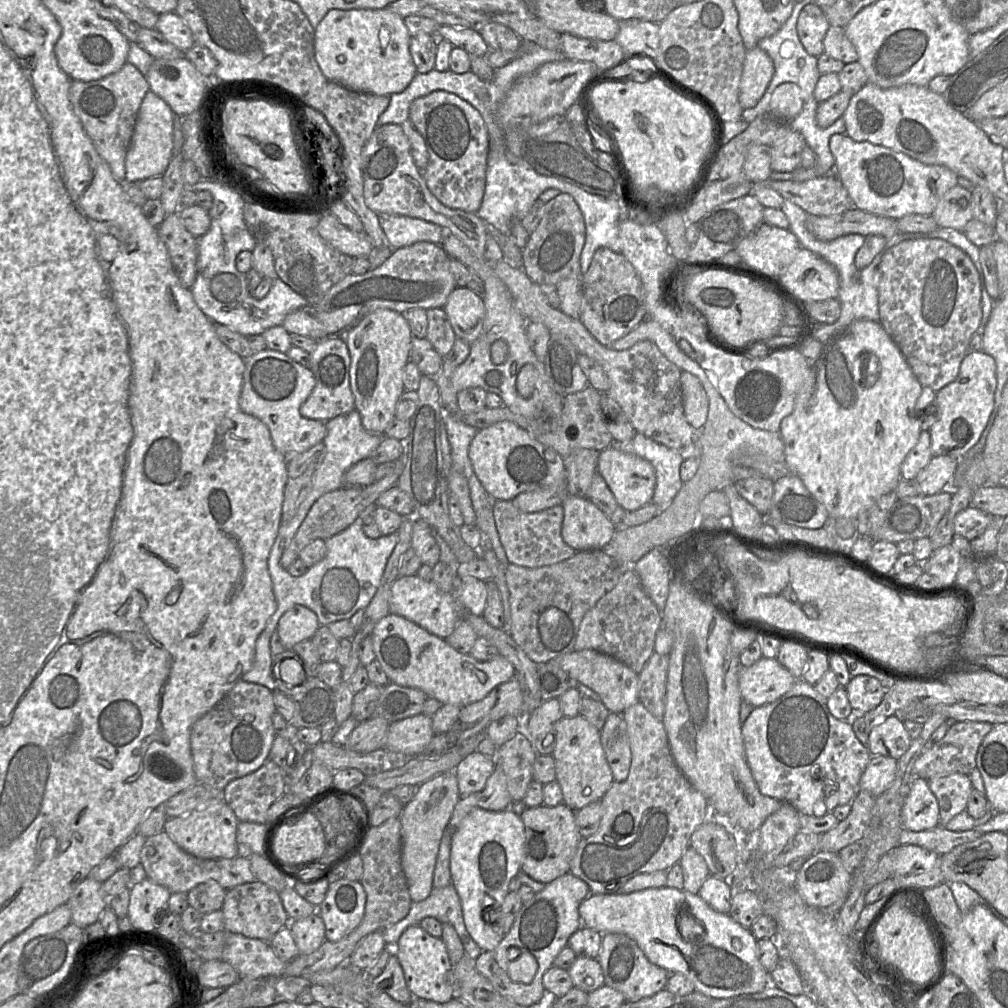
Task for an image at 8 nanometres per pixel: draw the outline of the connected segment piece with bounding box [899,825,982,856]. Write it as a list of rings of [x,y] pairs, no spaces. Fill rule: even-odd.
[[[944,826],[923,831],[910,831],[902,828],[899,837],[900,845],[918,845],[943,855],[955,847],[974,841],[982,834],[974,829],[966,831],[951,831]]]

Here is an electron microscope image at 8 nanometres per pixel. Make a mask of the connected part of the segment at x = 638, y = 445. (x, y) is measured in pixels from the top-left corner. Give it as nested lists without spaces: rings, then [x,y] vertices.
[[[638,432],[631,440],[613,442],[612,446],[652,464],[656,477],[652,503],[661,511],[667,509],[683,485],[680,478],[682,456]]]

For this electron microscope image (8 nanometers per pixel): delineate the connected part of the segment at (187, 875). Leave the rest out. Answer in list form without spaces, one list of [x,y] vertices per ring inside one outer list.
[[[164,830],[146,839],[140,853],[140,860],[147,878],[166,887],[171,893],[187,893],[195,886],[208,880],[217,881],[226,890],[240,884],[256,881],[248,857],[237,855],[230,859],[198,858],[181,849]]]

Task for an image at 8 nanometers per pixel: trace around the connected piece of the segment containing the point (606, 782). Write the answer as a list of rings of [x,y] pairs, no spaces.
[[[580,714],[574,717],[563,716],[556,723],[552,756],[555,760],[556,781],[563,792],[563,803],[573,811],[601,800],[614,781],[601,744],[600,730]]]

